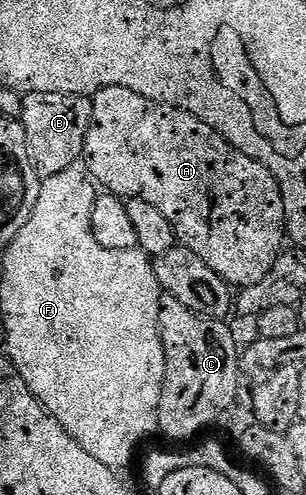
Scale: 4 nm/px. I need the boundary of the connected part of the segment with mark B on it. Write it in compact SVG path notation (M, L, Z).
M33 93L22 96L21 102L23 102L21 122L31 142L31 154L35 156L40 176L56 175L76 166L84 158L85 141L89 133L89 125L93 121L91 99L86 95L74 95L73 93Z

